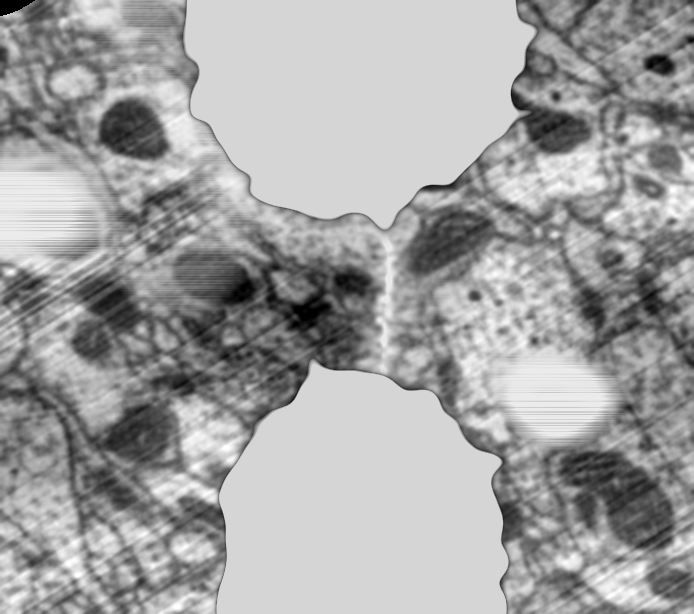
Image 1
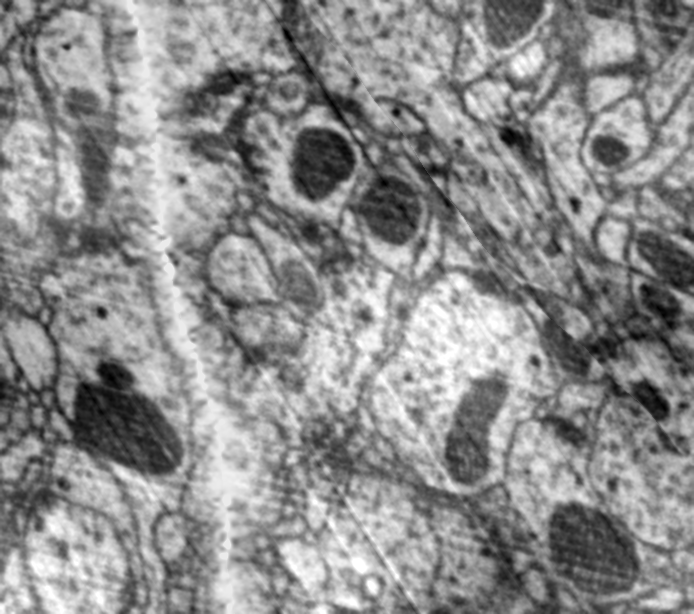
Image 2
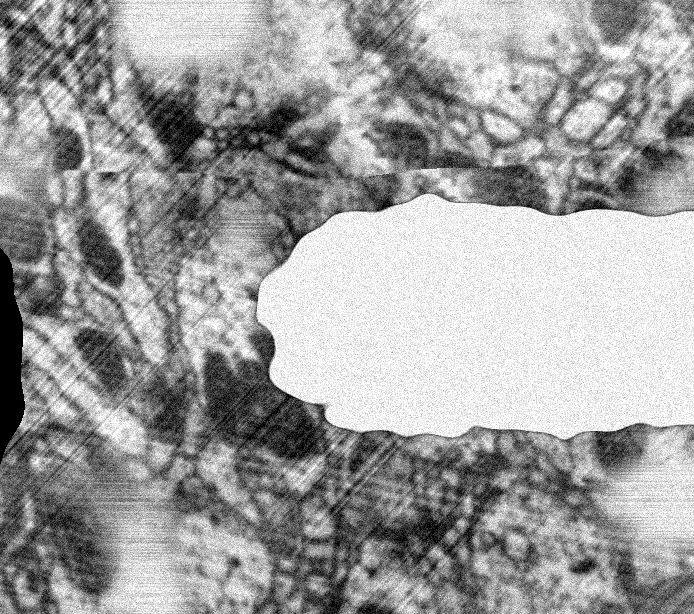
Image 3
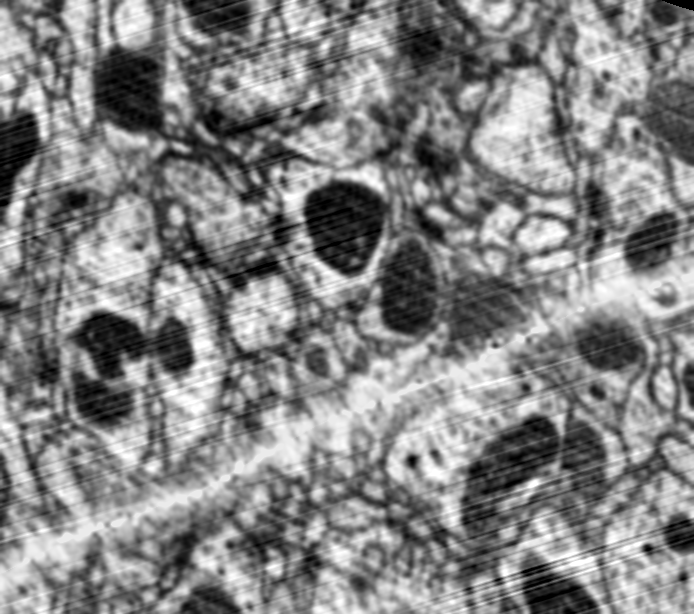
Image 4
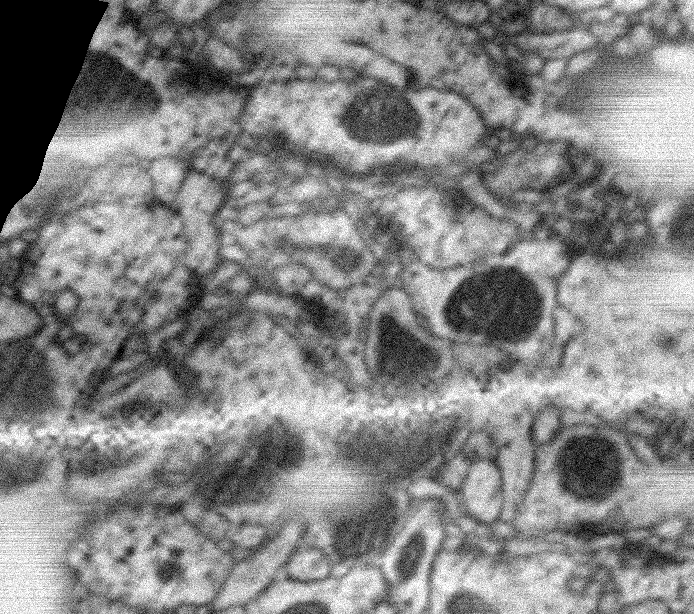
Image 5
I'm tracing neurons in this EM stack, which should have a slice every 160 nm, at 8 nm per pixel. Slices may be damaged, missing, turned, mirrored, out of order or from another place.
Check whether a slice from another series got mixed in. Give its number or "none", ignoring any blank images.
none

